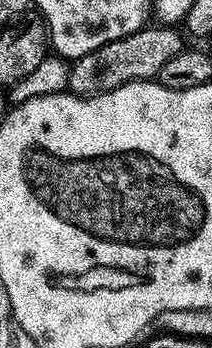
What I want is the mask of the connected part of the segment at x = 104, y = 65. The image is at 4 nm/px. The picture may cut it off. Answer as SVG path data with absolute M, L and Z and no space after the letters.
M150 24L130 36L101 45L94 52L75 59L70 66L69 91L89 96L110 91L126 83L155 79L160 68L184 49L183 33L177 30L177 27L168 24Z

